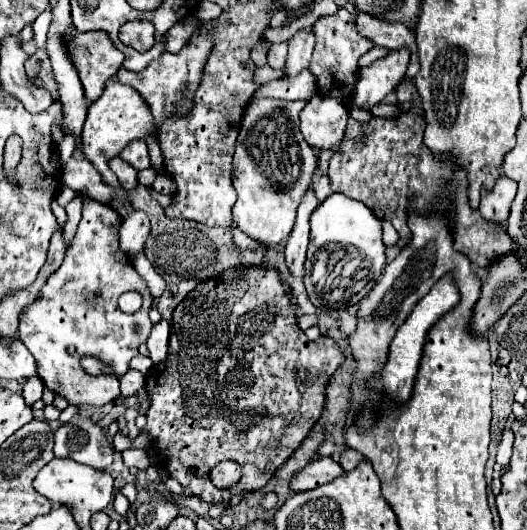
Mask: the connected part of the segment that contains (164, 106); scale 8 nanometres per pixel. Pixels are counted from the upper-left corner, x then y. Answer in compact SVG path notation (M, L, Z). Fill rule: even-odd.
M211 19L211 21L203 21L199 23L199 27L193 31L191 35L191 41L183 45L183 49L175 55L171 53L163 53L159 55L157 59L153 59L143 71L127 71L127 69L119 69L117 71L117 81L123 83L123 85L129 85L133 87L143 99L145 103L149 105L151 109L151 115L153 115L153 131L149 133L151 137L157 137L159 135L159 129L161 125L169 119L169 117L185 117L189 115L189 111L193 109L193 95L195 95L195 89L199 87L201 83L201 75L203 75L203 67L207 63L207 57L215 45L215 41L211 39L213 31L215 31L215 25L217 21Z

